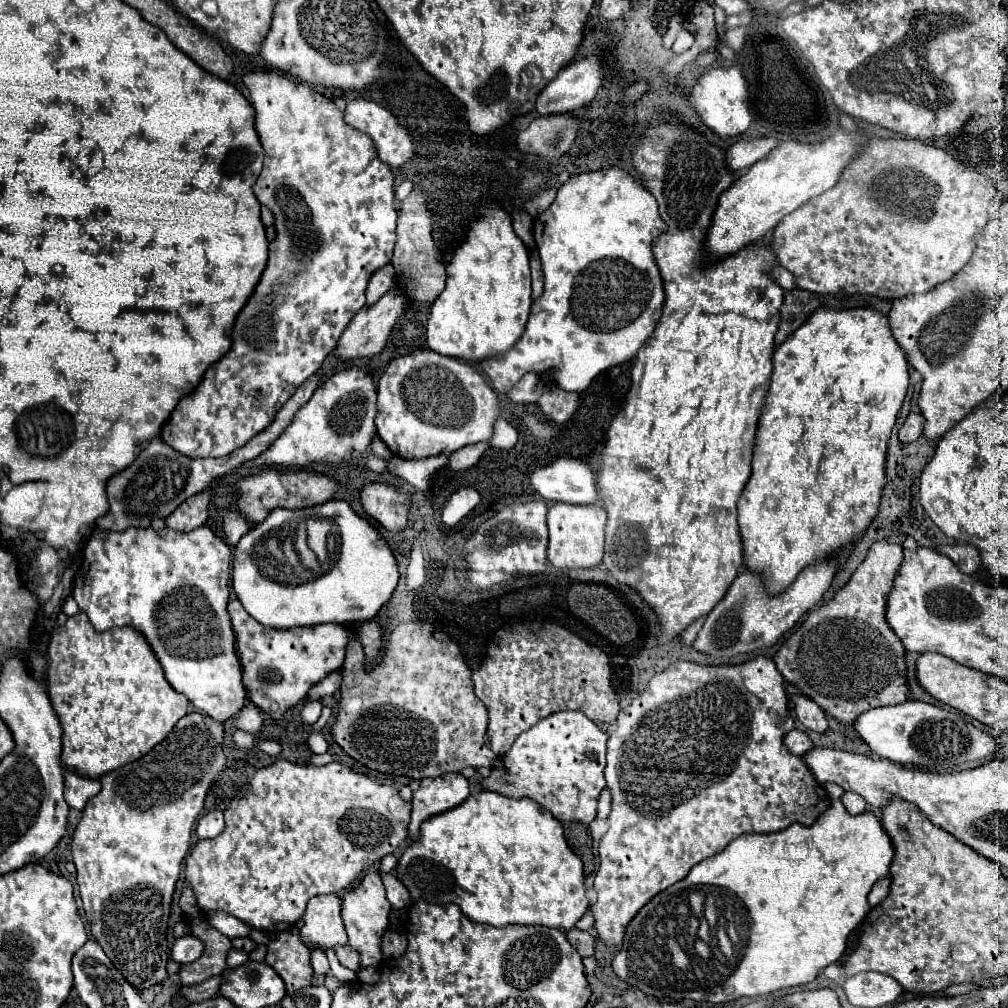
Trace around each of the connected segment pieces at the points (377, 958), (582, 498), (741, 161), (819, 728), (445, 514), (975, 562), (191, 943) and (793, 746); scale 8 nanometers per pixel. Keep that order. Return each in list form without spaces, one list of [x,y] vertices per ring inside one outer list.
[[[366,873],[360,881],[360,885],[342,897],[342,921],[344,929],[348,933],[348,945],[354,947],[360,953],[360,967],[374,965],[378,967],[382,963],[382,953],[380,953],[380,941],[382,933],[388,927],[388,917],[390,917],[390,903],[386,899],[386,891],[382,885],[382,879],[378,873]]]
[[[558,457],[530,473],[530,487],[548,501],[590,505],[598,501],[596,473],[588,463],[570,457]]]
[[[760,137],[760,139],[740,139],[726,151],[726,167],[730,171],[752,167],[764,155],[768,155],[778,141],[774,137]]]
[[[794,695],[792,697],[792,703],[794,703],[794,713],[796,717],[802,721],[802,725],[810,731],[816,731],[816,733],[826,733],[830,727],[828,727],[828,719],[824,715],[824,711],[808,697],[804,695]]]
[[[472,487],[456,489],[442,507],[442,523],[456,527],[476,505],[480,503],[480,493]]]
[[[942,545],[936,549],[938,553],[950,557],[954,561],[954,565],[962,571],[962,573],[976,573],[980,567],[980,555],[978,549],[974,549],[972,545]]]
[[[192,933],[176,939],[176,943],[172,947],[172,959],[182,965],[200,959],[202,953],[204,953],[204,943],[198,937],[194,937]]]
[[[796,729],[790,731],[790,733],[784,737],[784,743],[786,743],[786,747],[788,747],[794,755],[798,755],[798,757],[802,757],[802,755],[806,755],[806,751],[814,749],[812,739],[810,739],[806,733],[796,731]]]

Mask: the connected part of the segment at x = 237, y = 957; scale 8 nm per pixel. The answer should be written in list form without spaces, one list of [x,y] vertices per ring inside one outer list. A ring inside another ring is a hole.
[[[230,949],[228,951],[228,957],[226,957],[226,967],[234,969],[234,967],[240,967],[248,961],[248,953],[244,951],[238,951],[238,949]]]

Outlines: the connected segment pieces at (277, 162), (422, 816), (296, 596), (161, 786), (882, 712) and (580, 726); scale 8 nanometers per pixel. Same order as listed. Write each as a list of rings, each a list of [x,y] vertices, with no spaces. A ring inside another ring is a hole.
[[[252,71],[248,75],[242,77],[244,85],[250,91],[250,103],[256,111],[254,115],[254,127],[256,133],[260,137],[260,143],[264,147],[264,169],[254,185],[254,193],[258,197],[258,201],[262,205],[266,205],[276,219],[276,239],[270,241],[270,257],[268,257],[268,265],[262,273],[262,279],[254,291],[254,295],[250,297],[250,301],[246,303],[246,307],[240,311],[236,325],[234,325],[234,333],[232,333],[232,349],[220,359],[216,361],[208,371],[206,377],[202,379],[202,383],[198,385],[198,389],[184,397],[178,407],[174,409],[170,421],[162,427],[162,441],[170,447],[174,447],[174,451],[190,457],[190,459],[204,459],[204,457],[226,457],[230,455],[234,449],[246,445],[254,435],[258,435],[260,431],[264,431],[276,417],[276,413],[282,409],[282,405],[294,395],[294,391],[312,375],[320,369],[322,361],[326,359],[328,353],[334,351],[342,331],[348,327],[348,323],[352,321],[352,317],[356,315],[356,311],[360,311],[366,303],[364,291],[368,285],[368,279],[372,277],[372,273],[380,267],[384,267],[386,263],[390,263],[392,259],[392,249],[396,243],[396,217],[398,211],[394,207],[394,173],[392,169],[382,163],[378,159],[378,153],[374,149],[372,139],[366,133],[360,133],[352,127],[348,127],[344,123],[344,113],[324,95],[316,93],[314,89],[310,89],[304,83],[298,83],[294,79],[288,79],[286,75],[274,73],[274,71]]]
[[[458,773],[422,779],[412,799],[412,821],[408,827],[410,835],[406,839],[406,845],[420,839],[420,823],[448,809],[454,809],[454,805],[464,803],[468,795],[470,795],[468,781]]]
[[[330,499],[308,509],[274,509],[260,525],[250,529],[238,541],[232,563],[232,589],[238,601],[256,621],[274,629],[368,621],[392,597],[400,579],[398,565],[388,543],[366,519],[354,515],[344,499]],[[310,517],[330,519],[334,523],[338,551],[334,551],[334,559],[330,559],[330,567],[326,567],[322,575],[314,575],[314,579],[294,579],[298,571],[286,563],[282,565],[282,543],[294,543],[294,527],[290,521],[306,521]],[[344,575],[350,575],[350,585],[354,585],[352,575],[356,575],[356,591],[340,589],[340,583],[344,585]]]
[[[200,715],[182,717],[168,737],[142,759],[128,763],[100,779],[100,793],[88,801],[82,819],[72,835],[72,857],[78,871],[78,889],[86,911],[86,921],[94,939],[124,979],[138,991],[162,985],[168,979],[166,965],[170,949],[166,941],[170,903],[180,879],[182,861],[190,847],[192,825],[196,823],[212,779],[226,765],[224,725]]]
[[[920,701],[870,709],[854,719],[854,731],[878,757],[942,773],[960,771],[966,761],[988,757],[998,747],[994,737],[978,731],[970,721],[966,721],[964,715]]]
[[[560,711],[554,713],[522,735],[512,743],[512,749],[498,757],[492,763],[490,777],[484,777],[480,781],[482,789],[506,795],[506,797],[528,797],[548,809],[558,821],[580,821],[580,823],[592,823],[596,819],[596,805],[598,795],[606,787],[604,779],[604,767],[606,767],[606,741],[608,735],[600,731],[586,715],[578,711]]]

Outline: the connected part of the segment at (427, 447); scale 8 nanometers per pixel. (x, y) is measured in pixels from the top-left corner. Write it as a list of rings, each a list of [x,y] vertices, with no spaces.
[[[424,341],[412,345],[410,353],[392,359],[378,381],[378,415],[376,415],[378,437],[386,443],[386,447],[394,455],[402,459],[422,459],[440,455],[444,451],[452,453],[458,447],[488,441],[492,437],[492,425],[498,413],[500,413],[498,397],[476,367],[462,363],[460,359],[430,351],[424,345]]]

